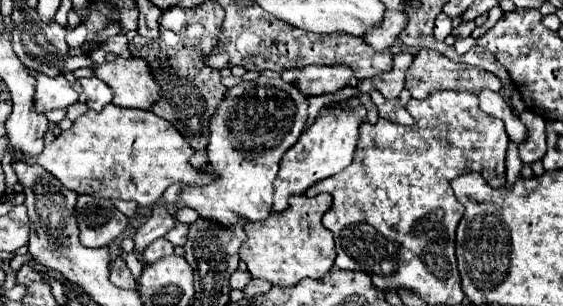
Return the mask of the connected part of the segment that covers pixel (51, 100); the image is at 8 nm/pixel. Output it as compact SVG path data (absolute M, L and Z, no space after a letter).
M35 76L37 78L37 92L35 92L35 110L47 112L55 108L67 108L77 102L79 94L73 90L71 82L65 76L49 77Z

